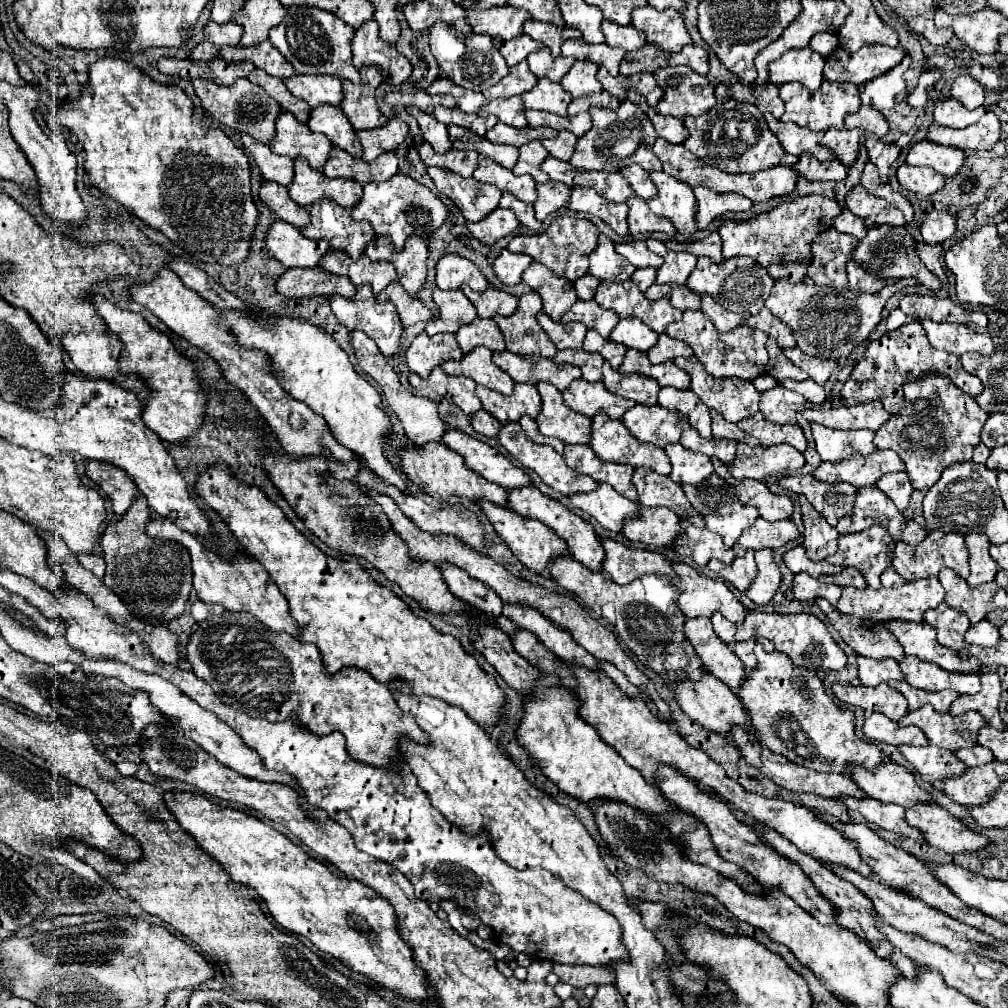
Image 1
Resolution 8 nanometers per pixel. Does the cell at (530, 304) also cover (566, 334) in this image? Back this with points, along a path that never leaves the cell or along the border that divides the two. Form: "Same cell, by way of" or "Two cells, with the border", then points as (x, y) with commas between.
Two cells, with the border (542, 311), (537, 314), (536, 319), (538, 320), (540, 327), (546, 332), (546, 335), (548, 335), (550, 341), (552, 341), (557, 350)

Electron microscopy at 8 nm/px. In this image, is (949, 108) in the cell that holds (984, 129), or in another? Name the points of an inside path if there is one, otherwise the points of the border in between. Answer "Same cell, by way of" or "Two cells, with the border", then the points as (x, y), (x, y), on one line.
Two cells, with the border (934, 122), (946, 127), (953, 127), (954, 129), (963, 129), (977, 123), (987, 111)

